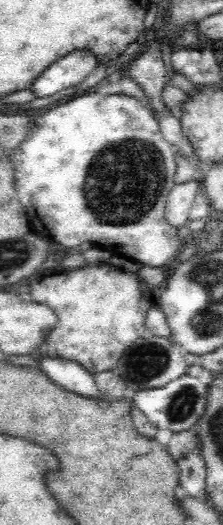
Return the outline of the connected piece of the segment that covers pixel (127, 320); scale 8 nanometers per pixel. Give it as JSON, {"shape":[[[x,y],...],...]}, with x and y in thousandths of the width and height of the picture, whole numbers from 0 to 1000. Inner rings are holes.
{"shape":[[[381,505],[341,514],[305,512],[170,518],[170,533],[135,541],[143,560],[121,560],[148,575],[224,585],[256,602],[251,621],[211,636],[211,646],[166,667],[197,680],[314,686],[377,699],[404,712],[507,707],[552,670],[605,648],[659,634],[650,602],[673,585],[673,575],[650,560],[628,554],[632,531],[605,520],[565,518],[520,507]]]}

